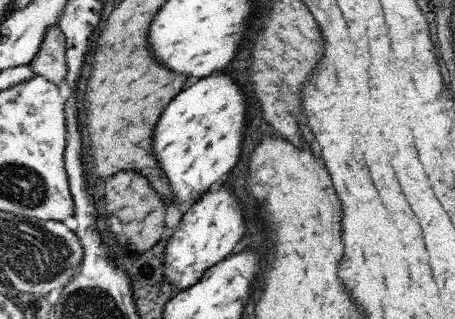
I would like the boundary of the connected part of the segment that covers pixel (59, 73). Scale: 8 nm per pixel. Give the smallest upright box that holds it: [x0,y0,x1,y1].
[30,25,66,84]

